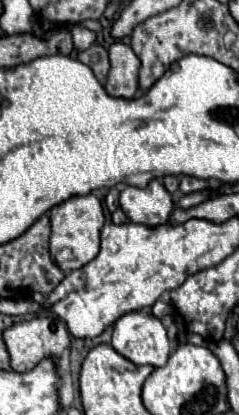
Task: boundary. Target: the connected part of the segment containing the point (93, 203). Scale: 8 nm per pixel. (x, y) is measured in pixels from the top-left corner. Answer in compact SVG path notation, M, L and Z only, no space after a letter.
M93 194L75 196L75 198L65 200L63 204L49 210L49 218L51 218L51 254L61 248L71 248L81 266L85 266L97 256L99 232L105 222L105 216L103 216L101 202Z

